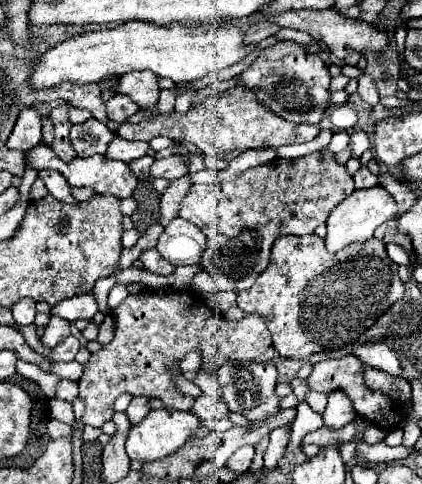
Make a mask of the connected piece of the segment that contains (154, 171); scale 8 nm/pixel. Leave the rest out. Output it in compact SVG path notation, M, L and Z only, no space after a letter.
M173 154L169 158L155 160L153 166L149 168L149 178L165 178L165 180L175 180L187 174L187 164L183 164L179 154Z

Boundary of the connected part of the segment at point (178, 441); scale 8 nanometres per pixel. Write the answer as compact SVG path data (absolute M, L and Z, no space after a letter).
M151 410L143 422L139 422L137 426L131 426L129 436L127 436L127 456L131 460L141 460L141 462L153 462L153 460L171 456L171 454L175 454L175 450L179 450L191 438L193 430L199 426L201 426L199 418L189 412Z

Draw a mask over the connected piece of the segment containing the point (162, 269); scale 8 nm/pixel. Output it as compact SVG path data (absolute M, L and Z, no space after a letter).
M157 248L143 250L141 256L139 256L139 260L141 260L143 266L145 266L149 272L153 272L153 274L169 276L169 274L173 274L173 270L175 270L175 266L173 266L171 262L167 262L167 260L157 252Z

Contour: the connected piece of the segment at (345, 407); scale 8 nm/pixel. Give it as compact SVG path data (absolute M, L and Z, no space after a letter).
M329 394L329 404L323 412L323 420L327 428L343 428L345 424L355 420L355 410L347 394Z

